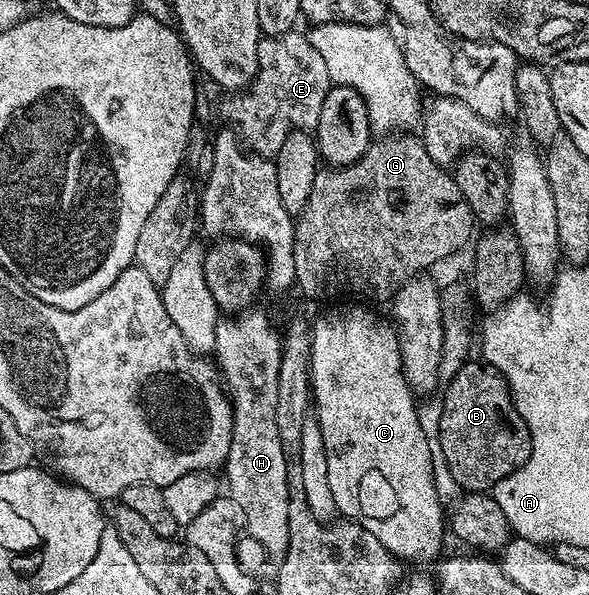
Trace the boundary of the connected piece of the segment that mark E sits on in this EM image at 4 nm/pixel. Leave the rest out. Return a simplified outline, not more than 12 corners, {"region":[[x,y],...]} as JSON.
{"region":[[309,35],[258,42],[258,73],[222,112],[274,158],[317,129],[331,88]]}

